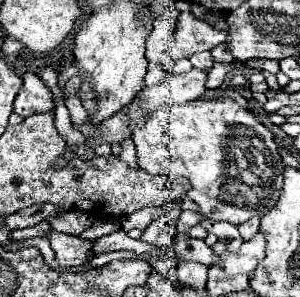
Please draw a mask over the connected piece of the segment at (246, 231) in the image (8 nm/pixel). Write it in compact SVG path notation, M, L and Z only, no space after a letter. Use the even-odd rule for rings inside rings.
M254 216L254 218L250 218L248 222L240 224L240 226L238 226L238 230L240 230L242 238L244 238L244 240L248 240L250 236L254 236L254 234L258 232L258 226L260 226L260 216Z

